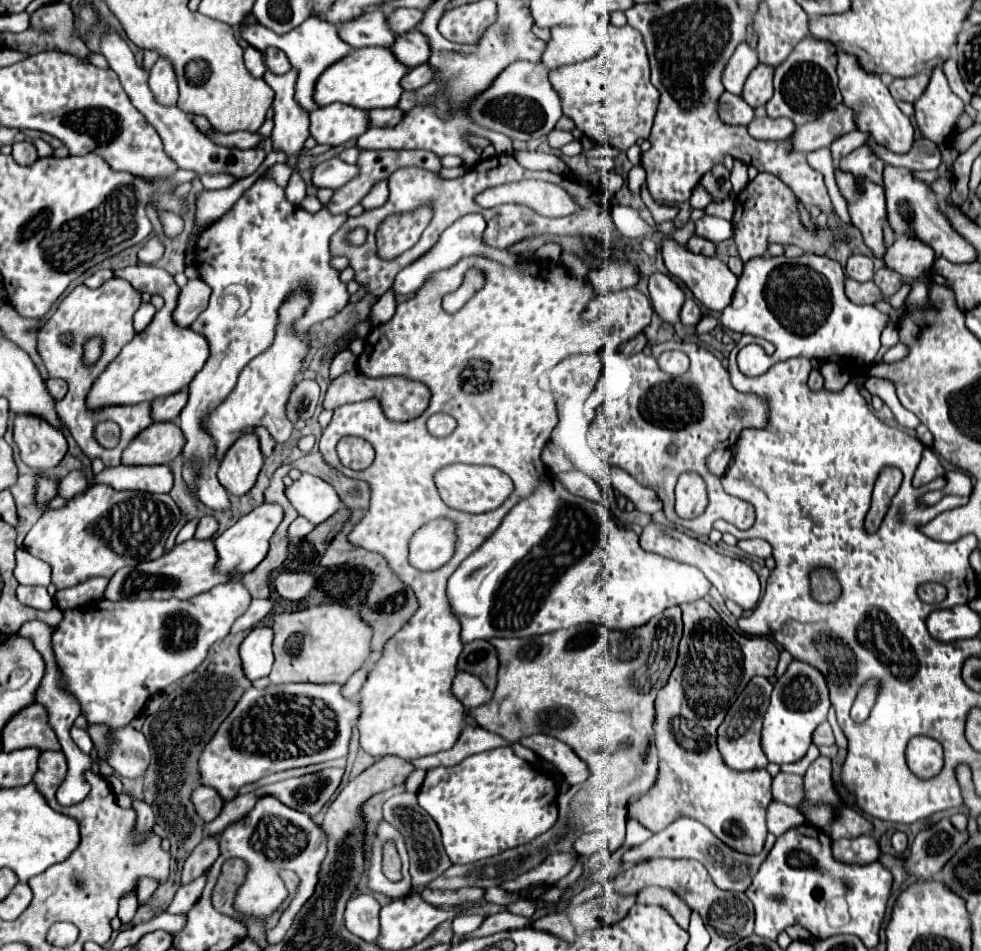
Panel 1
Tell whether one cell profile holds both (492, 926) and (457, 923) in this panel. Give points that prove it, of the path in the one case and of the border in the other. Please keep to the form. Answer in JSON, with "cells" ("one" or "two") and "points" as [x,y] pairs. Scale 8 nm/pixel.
{"cells":"two","points":[[466,938],[468,934],[478,931],[484,925],[487,917]]}

